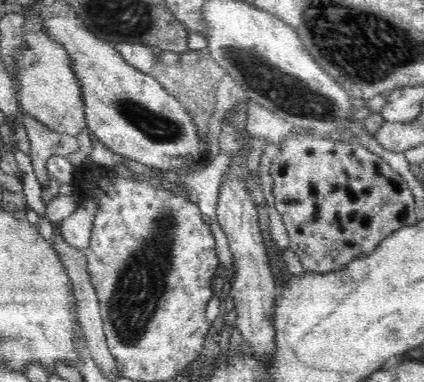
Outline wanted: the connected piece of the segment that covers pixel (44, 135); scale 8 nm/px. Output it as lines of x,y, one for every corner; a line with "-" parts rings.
21,112
18,122
24,124
24,128
28,133
30,139
30,158
34,173
38,179
42,190
48,186
48,172
46,171
47,160
54,155
63,155
68,158
68,155
80,151
80,144
78,144
78,137
70,135
62,135
61,133
54,133
48,127
43,126
40,121
28,115
28,113

